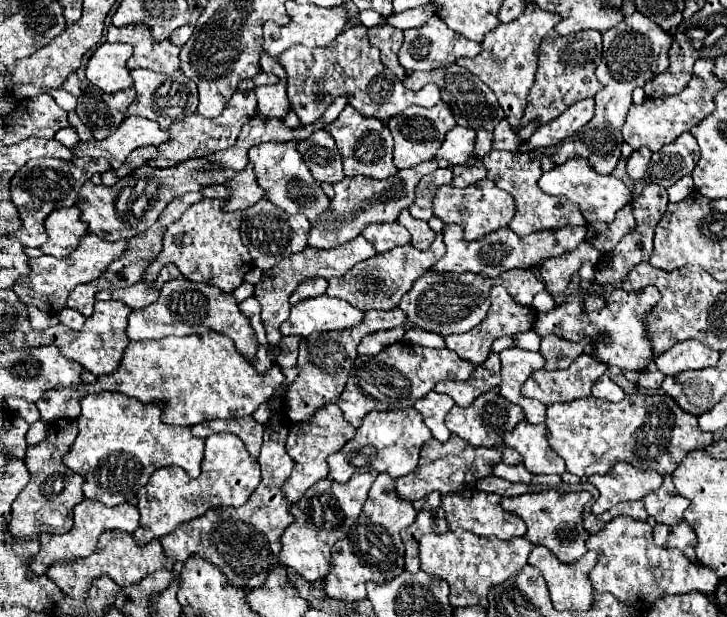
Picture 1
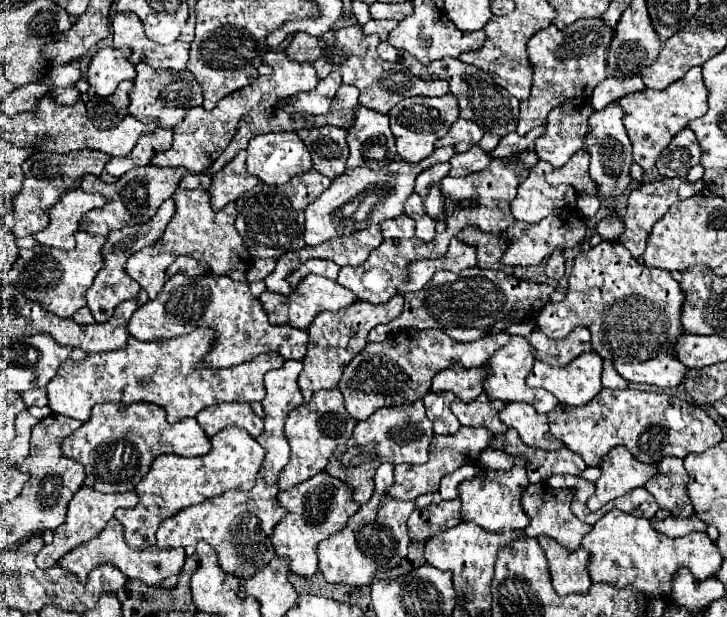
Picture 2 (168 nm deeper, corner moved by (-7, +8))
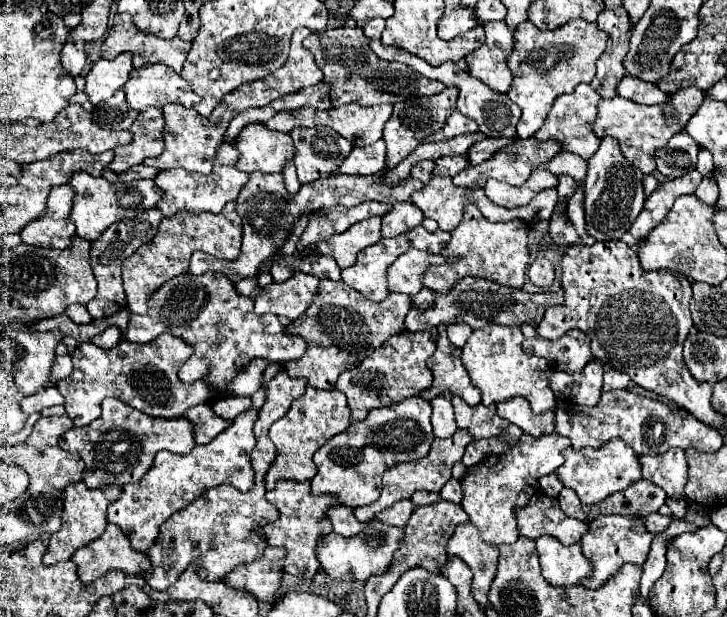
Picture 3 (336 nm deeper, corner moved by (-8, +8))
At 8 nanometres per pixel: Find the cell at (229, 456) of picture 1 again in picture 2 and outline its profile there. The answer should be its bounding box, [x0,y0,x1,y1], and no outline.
[115,427,265,549]

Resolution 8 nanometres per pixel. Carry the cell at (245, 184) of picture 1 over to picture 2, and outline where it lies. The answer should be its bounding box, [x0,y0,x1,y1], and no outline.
[207,151,259,209]

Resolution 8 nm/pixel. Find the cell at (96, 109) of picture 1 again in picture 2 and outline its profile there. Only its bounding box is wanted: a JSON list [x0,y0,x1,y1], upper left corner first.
[87,81,131,129]

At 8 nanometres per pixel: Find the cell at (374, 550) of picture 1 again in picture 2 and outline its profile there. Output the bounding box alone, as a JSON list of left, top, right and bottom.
[317,463,415,587]

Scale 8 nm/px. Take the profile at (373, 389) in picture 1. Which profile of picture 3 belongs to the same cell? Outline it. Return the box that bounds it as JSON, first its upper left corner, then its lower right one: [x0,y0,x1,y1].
[336,327,440,421]

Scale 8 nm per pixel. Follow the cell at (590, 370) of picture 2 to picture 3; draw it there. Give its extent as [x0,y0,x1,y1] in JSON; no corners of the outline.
[548,359,602,405]

